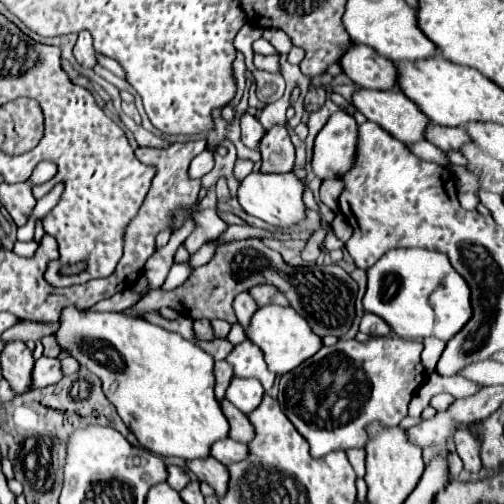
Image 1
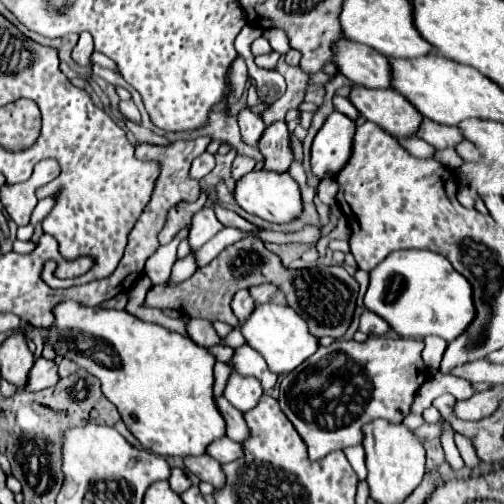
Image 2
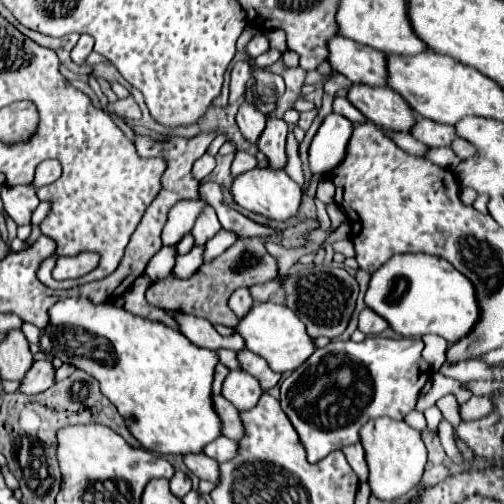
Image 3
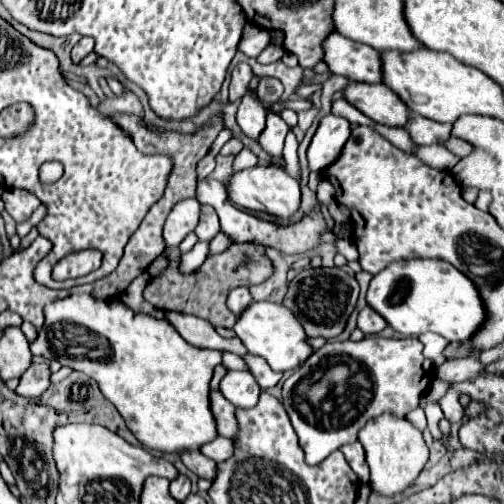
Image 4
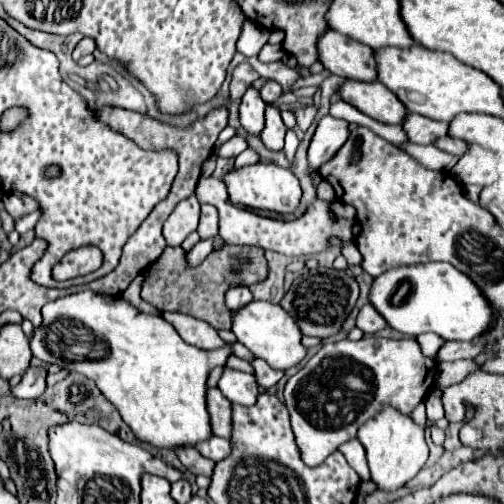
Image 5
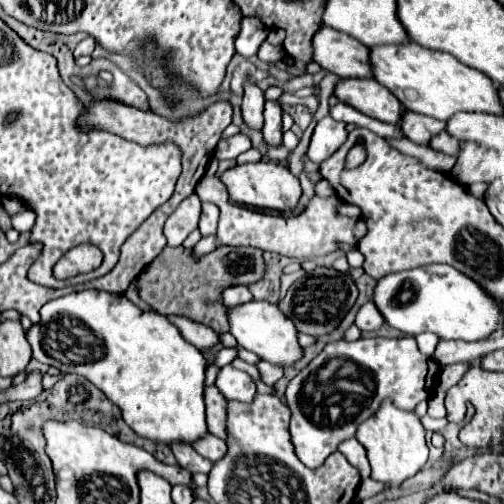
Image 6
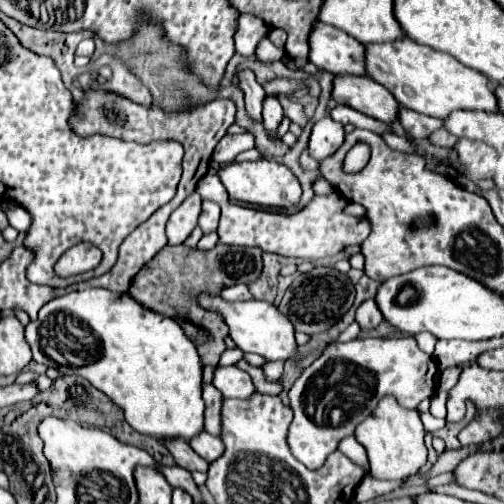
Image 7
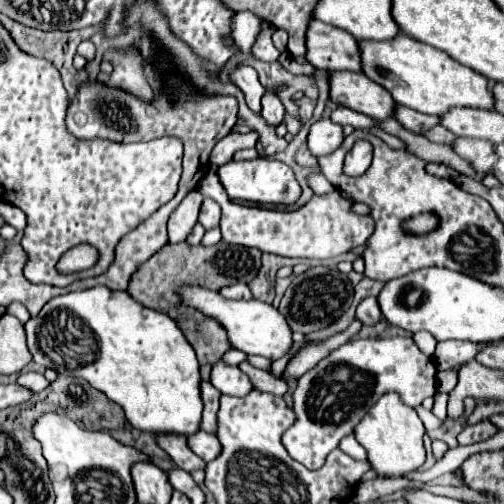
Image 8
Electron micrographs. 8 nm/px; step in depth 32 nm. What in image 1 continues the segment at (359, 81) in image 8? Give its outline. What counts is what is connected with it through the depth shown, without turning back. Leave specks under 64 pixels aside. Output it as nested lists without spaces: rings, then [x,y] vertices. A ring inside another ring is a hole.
[[[358,88],[352,94],[352,104],[370,122],[376,122],[400,142],[410,144],[424,140],[428,118],[416,106],[412,106],[412,100],[408,100],[402,92]]]

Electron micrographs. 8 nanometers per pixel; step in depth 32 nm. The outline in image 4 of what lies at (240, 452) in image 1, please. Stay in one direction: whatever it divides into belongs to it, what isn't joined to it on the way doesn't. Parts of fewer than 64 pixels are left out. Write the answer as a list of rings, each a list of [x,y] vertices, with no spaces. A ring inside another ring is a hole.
[[[218,436],[218,438],[214,438],[212,442],[200,446],[200,452],[202,452],[204,456],[212,458],[214,462],[224,462],[224,460],[228,460],[228,456],[232,456],[232,448],[234,448],[232,440],[224,440],[224,438]]]

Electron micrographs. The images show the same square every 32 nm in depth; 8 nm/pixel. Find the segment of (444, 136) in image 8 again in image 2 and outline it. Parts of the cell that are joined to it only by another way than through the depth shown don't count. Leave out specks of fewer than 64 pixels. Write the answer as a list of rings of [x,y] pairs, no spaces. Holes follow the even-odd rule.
[[[468,140],[458,142],[458,144],[456,144],[456,152],[458,152],[458,156],[460,156],[462,160],[484,160],[484,158],[480,156],[478,148],[476,148],[472,142],[468,142]]]

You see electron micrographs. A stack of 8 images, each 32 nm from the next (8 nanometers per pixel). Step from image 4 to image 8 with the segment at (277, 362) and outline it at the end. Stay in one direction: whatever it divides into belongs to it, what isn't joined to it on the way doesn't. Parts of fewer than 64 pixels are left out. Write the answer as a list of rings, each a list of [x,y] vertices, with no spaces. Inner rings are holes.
[[[192,284],[180,286],[178,294],[180,294],[180,300],[188,308],[194,308],[194,310],[202,312],[204,316],[216,320],[226,330],[230,346],[244,354],[258,354],[258,356],[266,356],[270,360],[278,360],[292,346],[292,330],[288,330],[288,322],[272,304],[264,304],[256,298],[228,300],[228,298],[220,296],[220,292],[214,292],[210,288],[202,288],[202,286],[192,286]]]

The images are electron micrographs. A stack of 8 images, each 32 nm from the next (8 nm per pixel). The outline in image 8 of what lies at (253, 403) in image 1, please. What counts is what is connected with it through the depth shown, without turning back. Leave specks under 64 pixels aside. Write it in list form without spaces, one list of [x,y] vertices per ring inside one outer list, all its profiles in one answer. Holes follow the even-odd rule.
[[[222,360],[212,364],[210,382],[228,396],[246,396],[252,390],[248,376],[238,366],[228,366]]]

